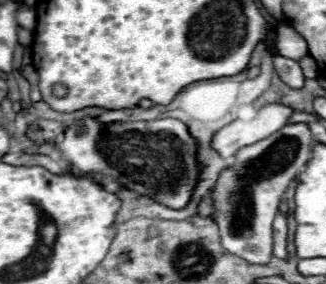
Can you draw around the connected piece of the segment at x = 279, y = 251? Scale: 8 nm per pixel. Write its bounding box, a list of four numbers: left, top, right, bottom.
[273,211,287,257]

